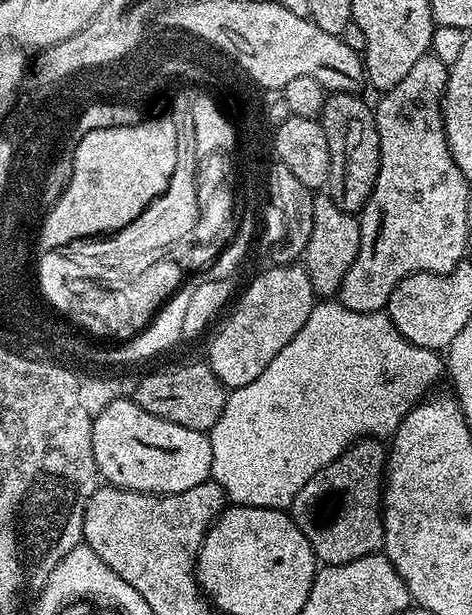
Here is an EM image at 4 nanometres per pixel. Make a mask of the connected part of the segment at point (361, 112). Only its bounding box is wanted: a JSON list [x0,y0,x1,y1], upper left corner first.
[319,92,379,214]

